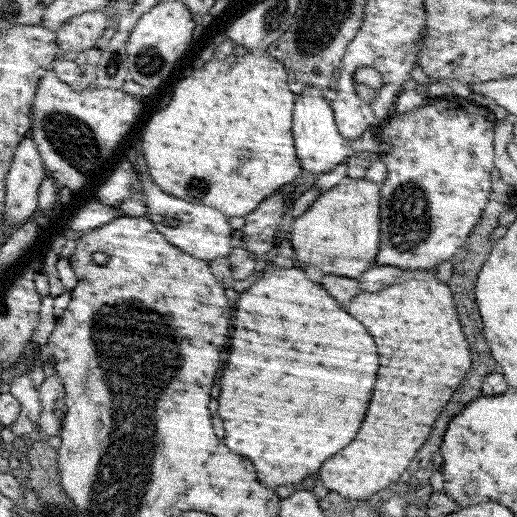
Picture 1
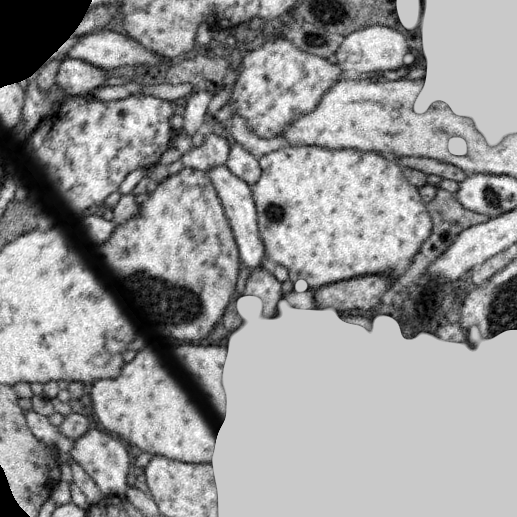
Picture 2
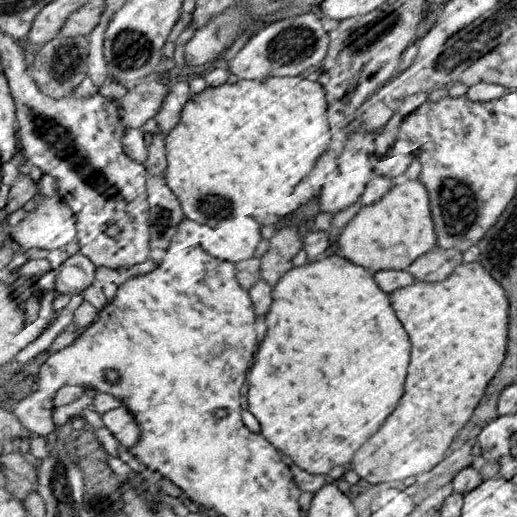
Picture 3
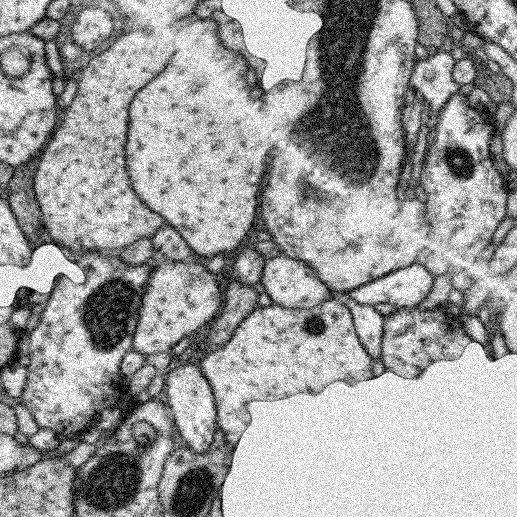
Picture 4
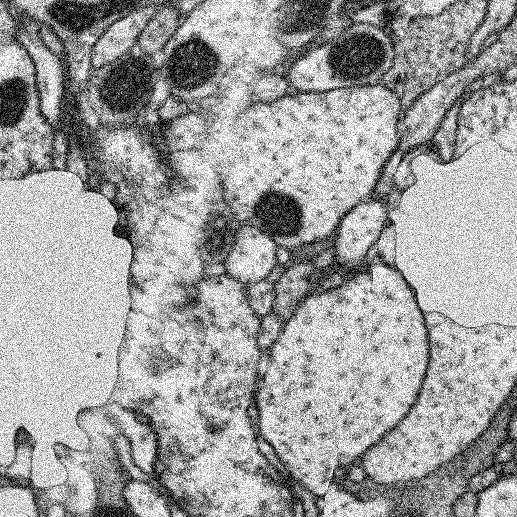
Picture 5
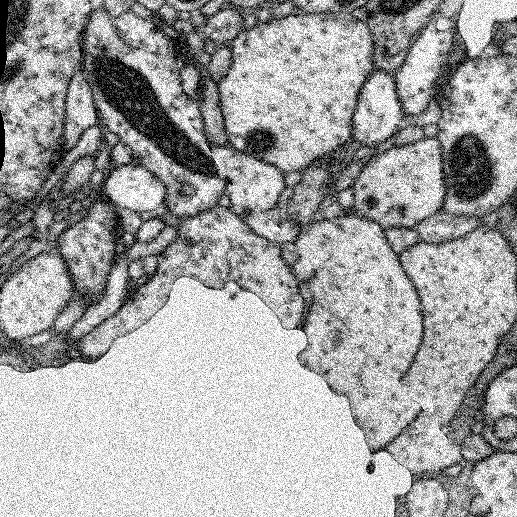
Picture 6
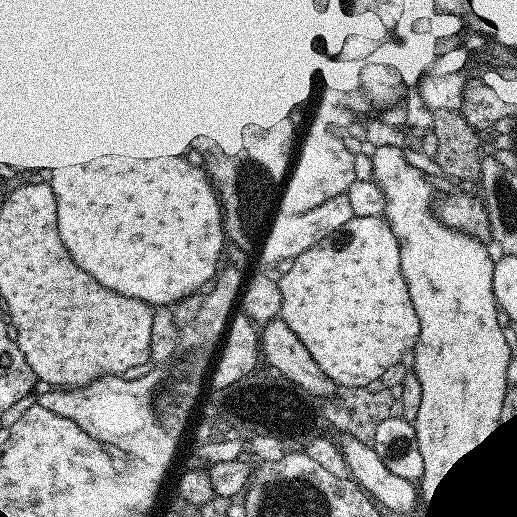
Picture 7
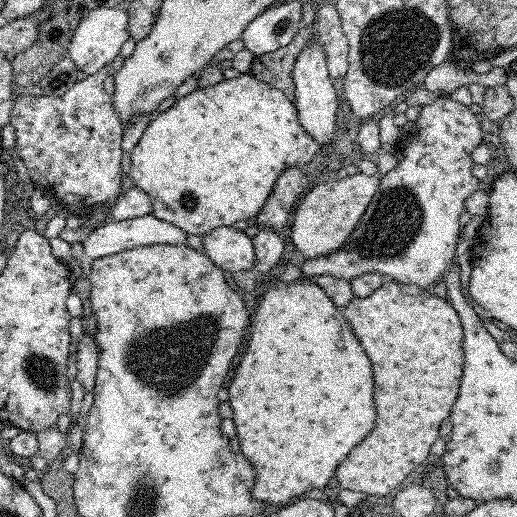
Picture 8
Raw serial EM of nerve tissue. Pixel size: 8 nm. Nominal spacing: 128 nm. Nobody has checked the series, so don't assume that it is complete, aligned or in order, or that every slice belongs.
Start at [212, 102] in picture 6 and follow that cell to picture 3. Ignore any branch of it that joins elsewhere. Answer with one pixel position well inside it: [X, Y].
[167, 214]

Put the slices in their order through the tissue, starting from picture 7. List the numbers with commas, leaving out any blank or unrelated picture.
7, 2, 8, 4, 1, 6, 3, 5

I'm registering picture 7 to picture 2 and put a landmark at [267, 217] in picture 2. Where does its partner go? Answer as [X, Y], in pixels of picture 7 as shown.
[331, 237]

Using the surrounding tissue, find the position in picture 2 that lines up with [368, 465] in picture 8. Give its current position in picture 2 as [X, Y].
[180, 485]

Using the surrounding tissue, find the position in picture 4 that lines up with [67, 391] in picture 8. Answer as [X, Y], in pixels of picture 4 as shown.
[422, 123]

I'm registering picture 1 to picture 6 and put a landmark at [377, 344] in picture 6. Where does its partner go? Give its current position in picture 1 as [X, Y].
[332, 393]

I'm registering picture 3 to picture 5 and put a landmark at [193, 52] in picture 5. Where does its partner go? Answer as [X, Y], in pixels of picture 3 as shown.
[131, 32]

